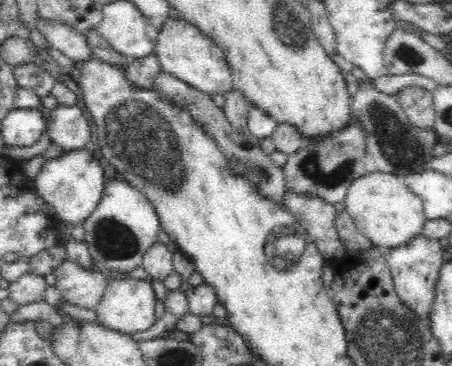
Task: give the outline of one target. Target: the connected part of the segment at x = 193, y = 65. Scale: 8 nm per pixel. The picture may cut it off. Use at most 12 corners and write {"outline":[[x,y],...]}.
{"outline":[[180,17],[154,53],[163,71],[205,94],[234,89],[223,49]]}

